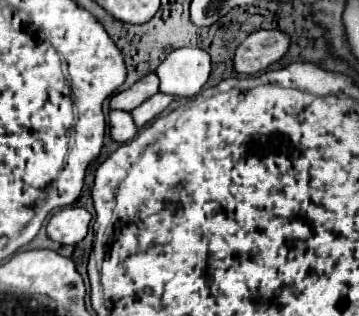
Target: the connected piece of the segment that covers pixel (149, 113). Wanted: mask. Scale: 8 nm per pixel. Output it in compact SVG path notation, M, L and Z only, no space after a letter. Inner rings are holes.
M158 92L150 100L142 102L142 106L134 108L130 114L132 114L134 122L136 122L136 128L144 128L150 120L154 120L156 116L160 116L172 100L174 100L174 96L168 96L168 94L160 94Z

